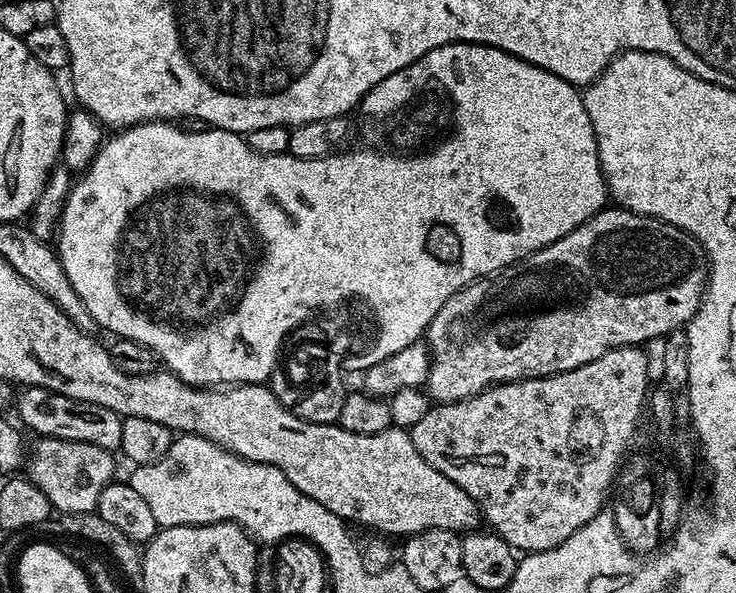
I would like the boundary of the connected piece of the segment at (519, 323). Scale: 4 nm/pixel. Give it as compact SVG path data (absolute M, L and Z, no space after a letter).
M605 206L598 214L594 214L582 226L570 230L558 242L540 248L525 260L517 260L508 268L502 268L493 276L486 276L466 285L458 294L454 294L434 314L426 333L426 347L430 353L428 366L428 382L426 392L433 401L442 404L453 404L456 400L465 400L477 396L497 384L506 384L513 380L538 380L542 376L553 376L559 372L569 372L578 366L586 366L586 362L594 362L594 358L602 358L615 348L647 345L647 340L659 341L667 338L672 332L679 332L694 318L694 314L704 301L704 292L708 288L708 258L704 247L689 232L683 232L678 226L655 220L649 216L640 216L619 206Z

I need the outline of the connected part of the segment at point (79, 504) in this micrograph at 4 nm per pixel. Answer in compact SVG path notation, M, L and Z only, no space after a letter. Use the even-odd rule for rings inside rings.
M41 436L35 442L37 444L30 448L26 476L34 486L38 486L38 490L42 490L42 494L46 494L53 509L60 514L96 512L96 503L102 490L106 490L115 477L112 476L116 472L113 453L90 442L74 442L49 436Z

